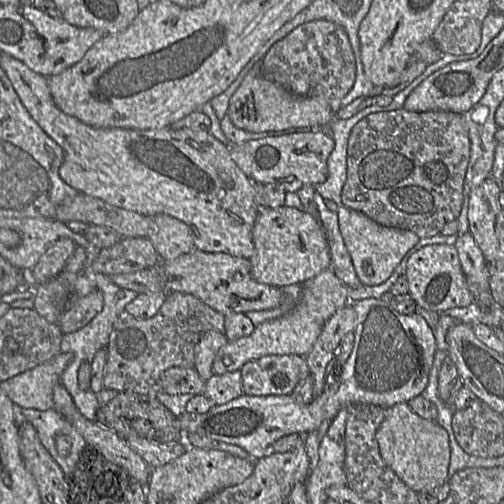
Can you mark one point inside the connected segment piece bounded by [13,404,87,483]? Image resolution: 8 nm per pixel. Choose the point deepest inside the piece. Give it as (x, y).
(49, 424)

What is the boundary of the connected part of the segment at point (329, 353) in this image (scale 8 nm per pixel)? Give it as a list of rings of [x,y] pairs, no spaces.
[[[348,304],[338,310],[324,325],[312,350],[305,356],[314,381],[313,396],[319,396],[326,386],[326,368],[341,340],[355,329],[355,310]]]

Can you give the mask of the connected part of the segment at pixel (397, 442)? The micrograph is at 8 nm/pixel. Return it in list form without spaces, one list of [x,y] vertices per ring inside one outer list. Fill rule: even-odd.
[[[407,402],[396,404],[385,410],[385,419],[376,432],[380,455],[393,472],[417,493],[430,491],[449,479],[450,444],[448,432],[436,421],[426,420],[409,407]]]

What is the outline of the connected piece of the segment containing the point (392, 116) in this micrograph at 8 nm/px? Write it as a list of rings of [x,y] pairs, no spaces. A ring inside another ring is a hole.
[[[399,109],[374,113],[359,121],[351,130],[347,143],[347,178],[341,192],[343,206],[357,210],[386,227],[409,230],[420,239],[439,235],[443,227],[456,220],[462,211],[465,200],[465,177],[470,160],[471,143],[462,114],[450,111],[411,112]]]

